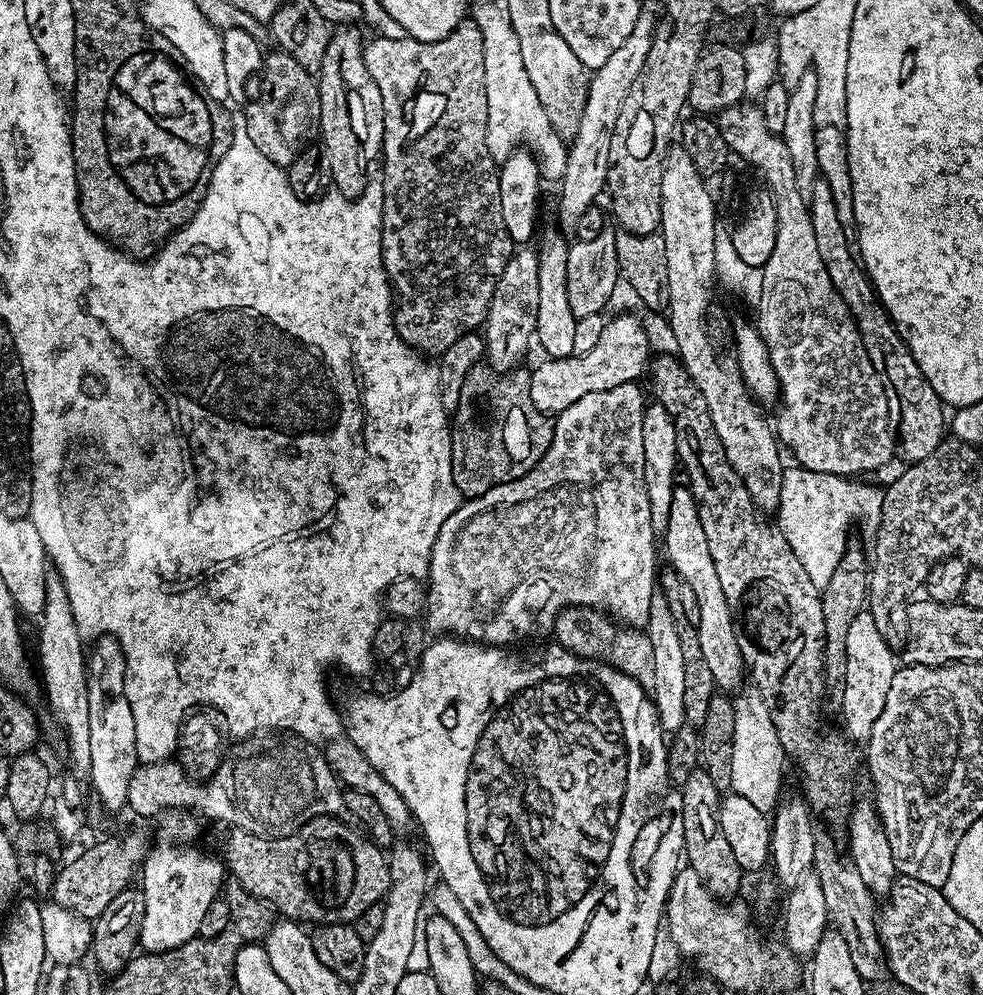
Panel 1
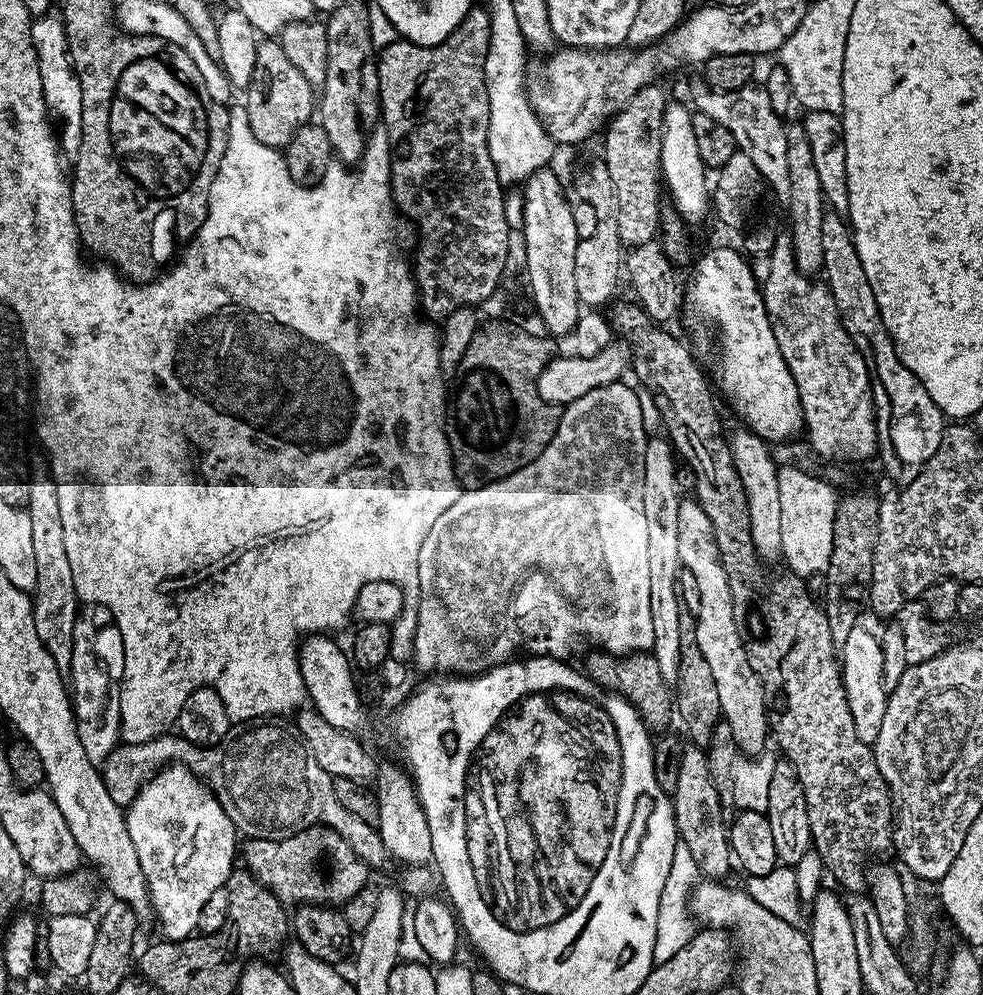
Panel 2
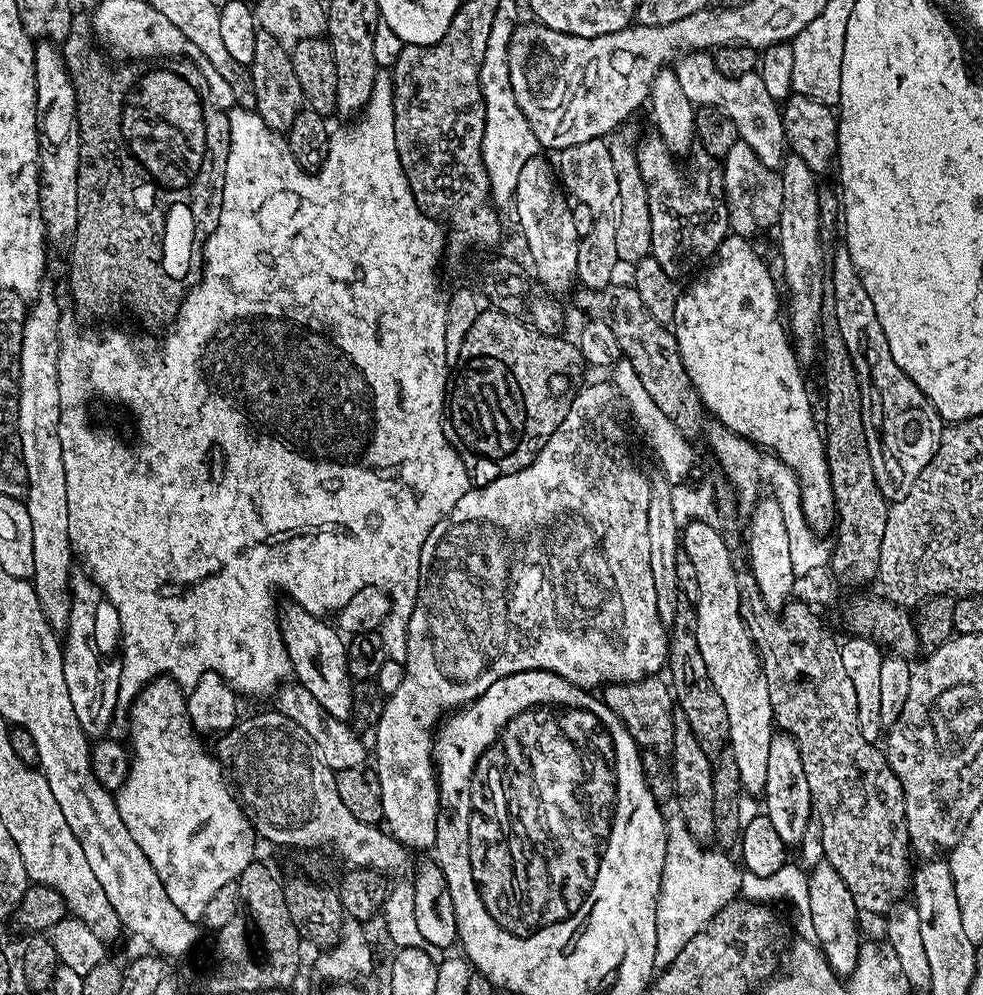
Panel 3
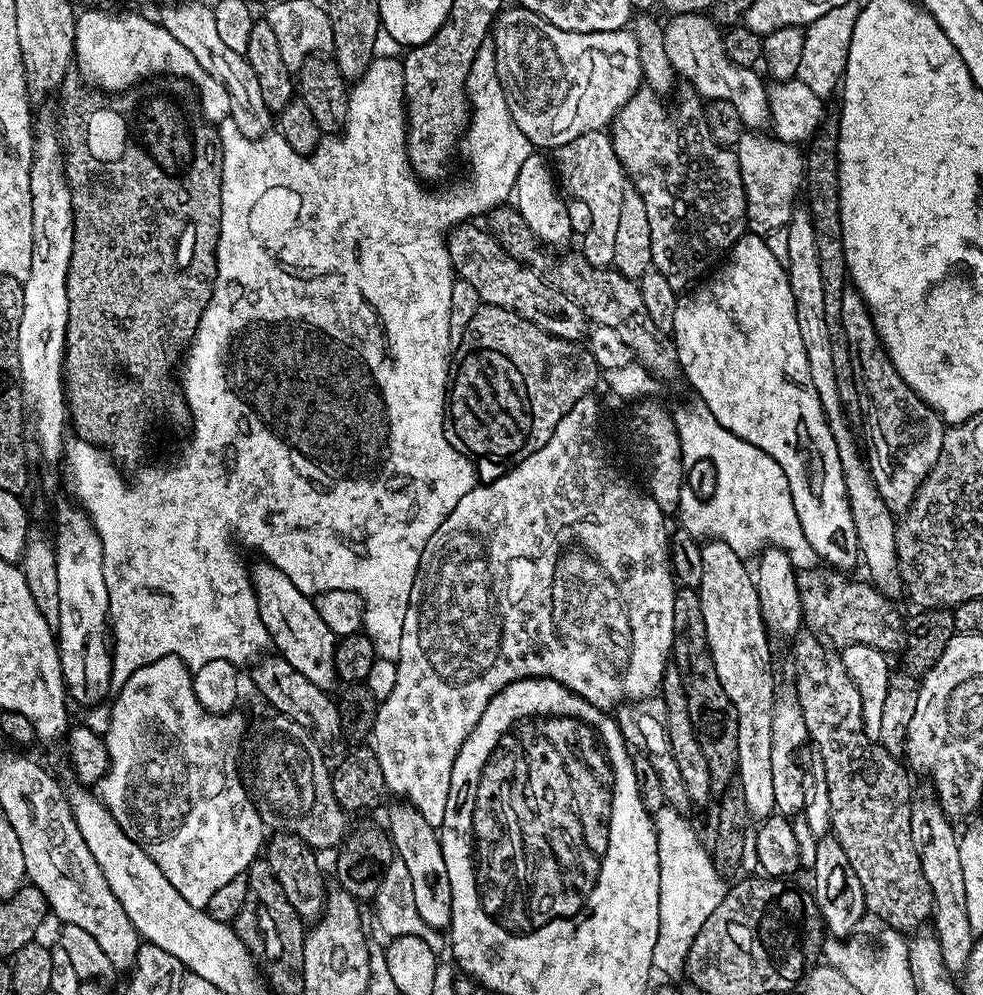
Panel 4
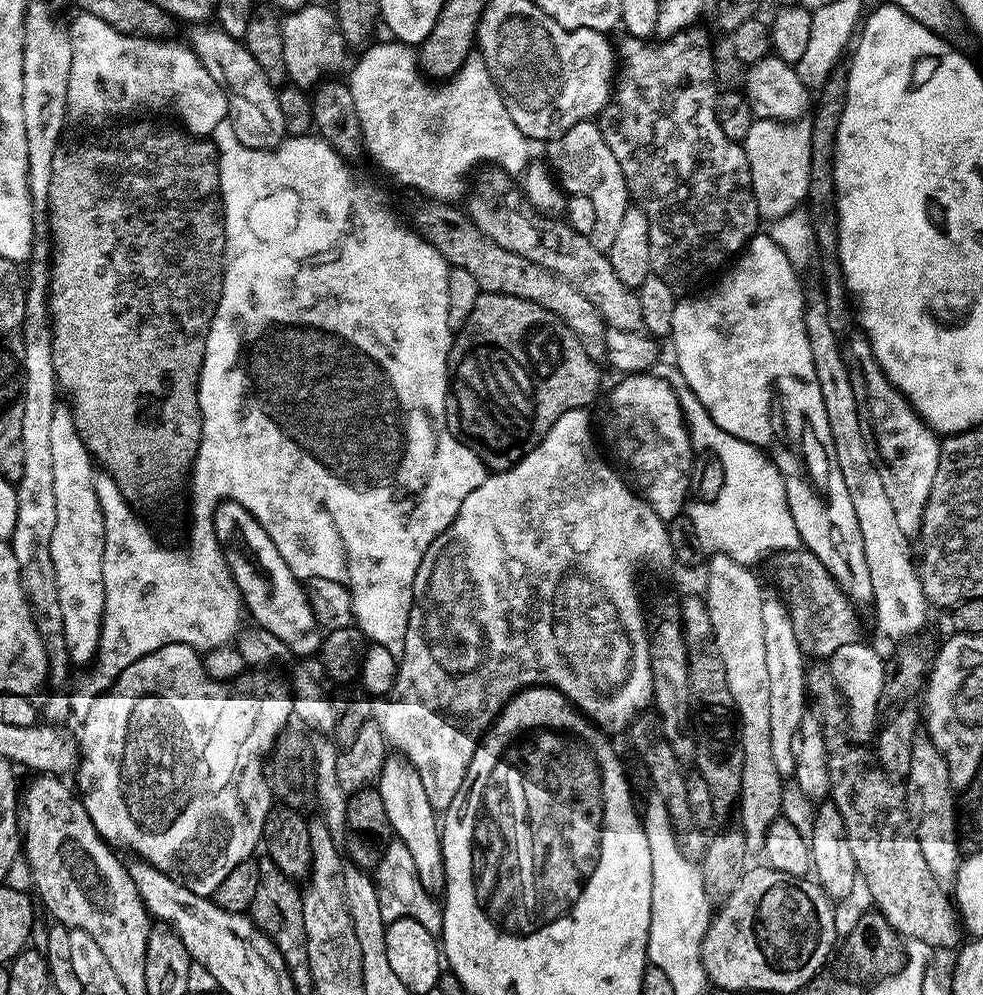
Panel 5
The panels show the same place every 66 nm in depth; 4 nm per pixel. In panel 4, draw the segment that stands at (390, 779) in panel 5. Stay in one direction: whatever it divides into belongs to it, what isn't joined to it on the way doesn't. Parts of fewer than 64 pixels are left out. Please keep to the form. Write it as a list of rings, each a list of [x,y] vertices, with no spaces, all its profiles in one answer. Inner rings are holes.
[[[396,802],[392,809],[388,812],[388,824],[386,823],[387,831],[392,838],[392,847],[398,853],[399,859],[406,862],[406,870],[410,870],[410,882],[414,886],[414,906],[418,910],[418,914],[422,914],[422,920],[428,924],[429,929],[435,930],[435,928],[447,929],[452,923],[452,891],[450,890],[450,874],[446,870],[446,858],[442,858],[442,846],[440,845],[440,838],[437,829],[430,826],[430,822],[426,822],[426,818],[422,818],[422,814],[418,814],[418,810],[413,808],[411,804],[407,802]]]

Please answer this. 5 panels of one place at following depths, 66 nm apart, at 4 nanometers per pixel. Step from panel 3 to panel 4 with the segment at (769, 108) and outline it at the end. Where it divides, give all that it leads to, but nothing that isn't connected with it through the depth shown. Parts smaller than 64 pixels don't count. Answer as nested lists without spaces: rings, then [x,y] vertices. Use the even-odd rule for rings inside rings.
[[[708,14],[695,17],[696,24],[688,28],[688,32],[676,32],[670,22],[664,24],[664,45],[666,54],[672,63],[672,69],[677,77],[692,83],[691,91],[705,101],[721,100],[730,102],[738,114],[742,114],[745,129],[764,130],[769,127],[768,115],[768,89],[765,81],[760,81],[755,67],[743,68],[728,57],[724,49],[724,38],[715,19]],[[765,127],[765,128],[764,128]]]

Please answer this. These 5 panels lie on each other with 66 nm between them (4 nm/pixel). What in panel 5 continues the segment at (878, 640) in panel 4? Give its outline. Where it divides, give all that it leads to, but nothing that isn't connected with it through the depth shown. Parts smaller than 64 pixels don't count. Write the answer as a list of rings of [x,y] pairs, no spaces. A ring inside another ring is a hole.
[[[807,550],[782,552],[775,557],[776,584],[781,588],[782,599],[790,614],[790,622],[794,626],[794,638],[798,638],[798,646],[805,657],[824,656],[830,658],[838,646],[850,646],[861,639],[860,616],[848,595],[841,590],[838,582],[834,582],[832,575],[818,562],[818,558]]]

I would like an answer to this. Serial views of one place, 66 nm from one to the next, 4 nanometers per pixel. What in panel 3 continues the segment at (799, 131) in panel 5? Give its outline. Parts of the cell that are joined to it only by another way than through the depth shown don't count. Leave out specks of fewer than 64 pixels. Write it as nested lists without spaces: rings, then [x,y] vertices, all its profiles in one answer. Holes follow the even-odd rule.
[[[742,142],[730,149],[730,154],[722,157],[724,164],[724,188],[722,200],[728,210],[728,226],[735,235],[756,238],[767,228],[775,229],[782,214],[782,182],[779,171],[767,168],[756,157],[754,150]]]

